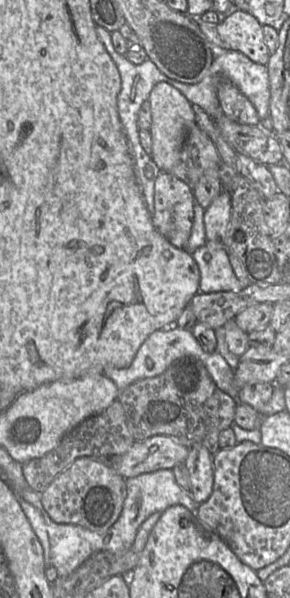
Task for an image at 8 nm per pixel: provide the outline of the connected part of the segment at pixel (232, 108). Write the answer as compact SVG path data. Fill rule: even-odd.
M217 76L217 97L224 115L240 124L256 126L260 118L254 105L237 87L222 76Z

